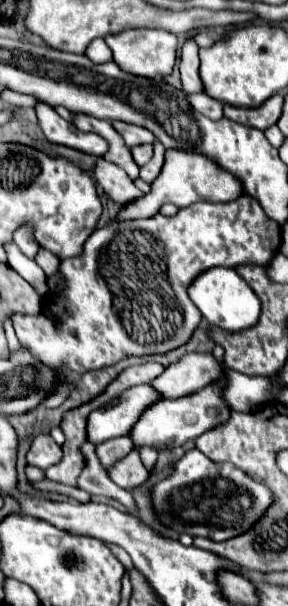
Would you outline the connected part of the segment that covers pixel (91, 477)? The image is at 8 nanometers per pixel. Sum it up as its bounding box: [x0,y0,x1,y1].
[77,442,137,512]

